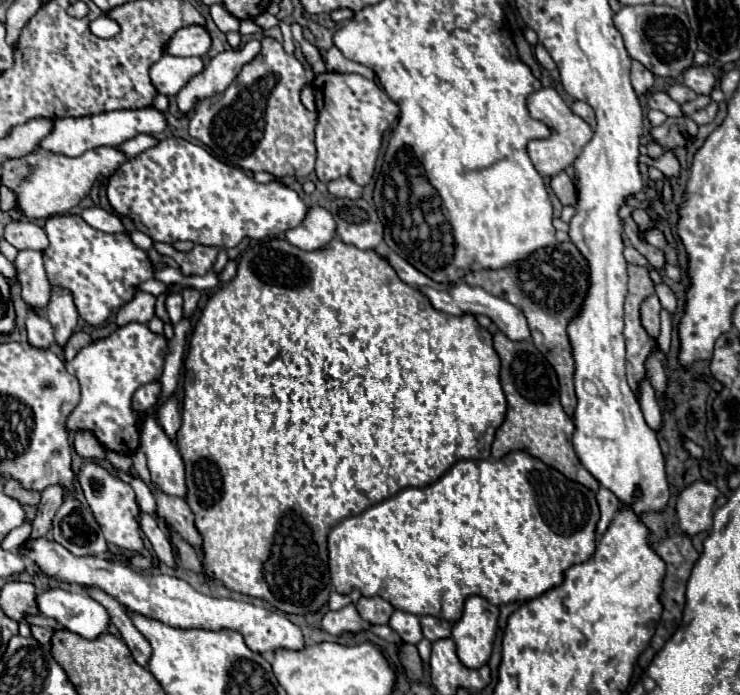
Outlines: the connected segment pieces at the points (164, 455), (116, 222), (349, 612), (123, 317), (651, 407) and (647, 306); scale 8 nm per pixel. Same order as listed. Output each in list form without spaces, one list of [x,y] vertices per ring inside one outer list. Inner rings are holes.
[[[151,416],[143,418],[141,450],[147,454],[151,480],[169,496],[183,498],[187,494],[183,460],[175,444],[165,436],[163,428]]]
[[[91,206],[91,208],[83,210],[81,218],[83,218],[89,226],[93,226],[93,228],[97,228],[97,230],[103,230],[105,233],[113,234],[127,232],[127,230],[125,230],[125,226],[121,223],[122,221],[120,217],[105,211],[102,208]]]
[[[347,604],[345,608],[333,612],[329,610],[325,616],[323,616],[323,622],[321,622],[323,630],[327,630],[329,634],[343,634],[343,632],[359,632],[359,630],[367,630],[369,624],[365,620],[361,620],[361,616],[357,614],[357,608],[355,604]]]
[[[135,292],[135,296],[123,304],[115,316],[119,326],[129,322],[149,322],[155,314],[155,296],[149,292]]]
[[[649,380],[641,382],[639,404],[641,404],[643,416],[645,416],[645,422],[649,424],[649,428],[655,430],[655,432],[659,432],[661,426],[663,426],[663,412],[661,412],[659,404],[657,404],[657,398],[655,398],[655,392],[653,392]]]
[[[651,294],[641,304],[641,324],[649,332],[649,336],[653,336],[653,338],[659,336],[659,312],[661,312],[659,298],[657,298],[657,294]]]

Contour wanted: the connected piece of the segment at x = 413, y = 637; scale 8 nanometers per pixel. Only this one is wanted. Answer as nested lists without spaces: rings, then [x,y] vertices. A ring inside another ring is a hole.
[[[395,610],[393,616],[391,616],[391,620],[389,620],[389,626],[401,636],[403,642],[417,644],[417,642],[423,638],[423,634],[421,634],[421,626],[419,626],[419,618],[413,616],[413,614]]]

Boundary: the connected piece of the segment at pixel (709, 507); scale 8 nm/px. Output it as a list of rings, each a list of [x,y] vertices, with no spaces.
[[[693,482],[677,498],[677,518],[685,534],[693,536],[711,528],[713,504],[719,490],[709,482]]]

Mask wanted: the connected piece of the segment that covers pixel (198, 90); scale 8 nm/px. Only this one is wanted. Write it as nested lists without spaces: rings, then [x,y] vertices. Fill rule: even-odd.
[[[257,40],[247,42],[241,50],[229,50],[217,54],[187,88],[181,88],[177,94],[177,106],[183,114],[187,114],[197,102],[211,98],[219,92],[223,92],[239,74],[239,70],[251,62],[261,50],[261,44]]]

